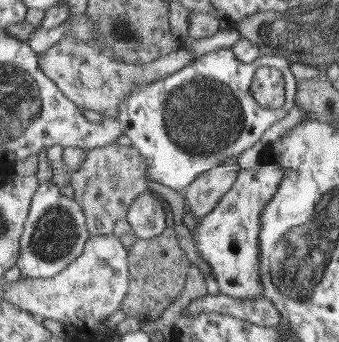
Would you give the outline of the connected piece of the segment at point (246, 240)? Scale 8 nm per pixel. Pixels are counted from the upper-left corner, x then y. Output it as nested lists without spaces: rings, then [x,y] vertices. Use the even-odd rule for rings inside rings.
[[[269,163],[240,170],[238,175],[231,192],[221,199],[221,203],[209,215],[198,219],[191,233],[202,259],[212,267],[221,293],[241,299],[257,299],[265,293],[259,267],[262,255],[262,215],[273,202],[286,175],[285,169],[281,171],[279,165]]]

